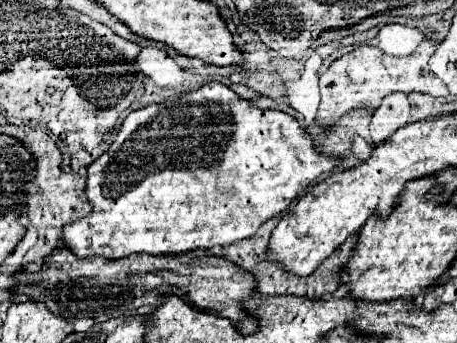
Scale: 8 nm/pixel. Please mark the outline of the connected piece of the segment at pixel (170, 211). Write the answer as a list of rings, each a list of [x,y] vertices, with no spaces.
[[[209,82],[195,92],[181,92],[181,94],[175,94],[175,98],[169,98],[165,102],[139,108],[123,120],[115,142],[109,146],[109,150],[103,156],[99,156],[87,168],[89,174],[87,174],[87,190],[85,192],[87,192],[89,202],[93,206],[91,214],[85,216],[83,220],[77,220],[77,222],[65,226],[63,238],[59,244],[67,246],[71,252],[75,252],[81,258],[101,256],[101,258],[111,258],[111,260],[125,258],[133,252],[157,256],[157,254],[185,254],[185,252],[193,252],[193,250],[209,250],[215,246],[229,246],[233,242],[251,238],[263,222],[285,212],[289,208],[289,204],[297,196],[301,196],[307,186],[311,186],[323,172],[325,174],[331,172],[335,166],[339,166],[339,162],[341,162],[341,158],[319,154],[311,136],[307,134],[307,130],[293,116],[289,116],[285,112],[277,112],[277,110],[261,110],[255,104],[251,104],[249,100],[235,94],[229,86],[225,86],[221,82]]]

